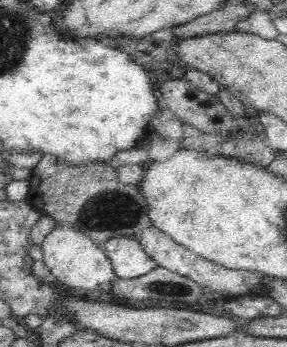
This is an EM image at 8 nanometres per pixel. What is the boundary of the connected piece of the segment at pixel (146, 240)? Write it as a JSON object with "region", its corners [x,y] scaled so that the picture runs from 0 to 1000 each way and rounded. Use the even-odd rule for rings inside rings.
{"region":[[[533,648],[519,660],[491,666],[481,686],[509,726],[540,744],[547,764],[672,801],[711,827],[721,853],[787,853],[798,859],[857,850],[902,853],[937,844],[937,821],[923,816],[927,793],[920,787],[871,775],[791,775],[746,752],[707,746]]]}

